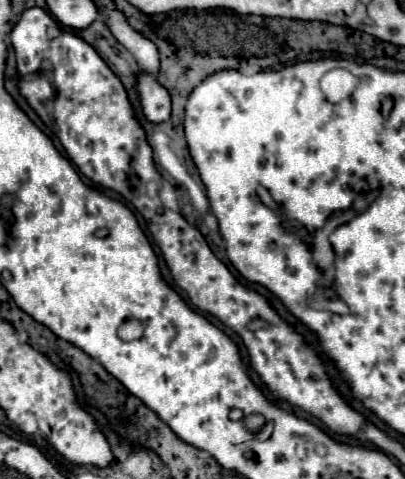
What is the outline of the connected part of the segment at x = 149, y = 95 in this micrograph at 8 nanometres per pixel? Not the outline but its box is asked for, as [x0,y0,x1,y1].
[135,81,171,123]

